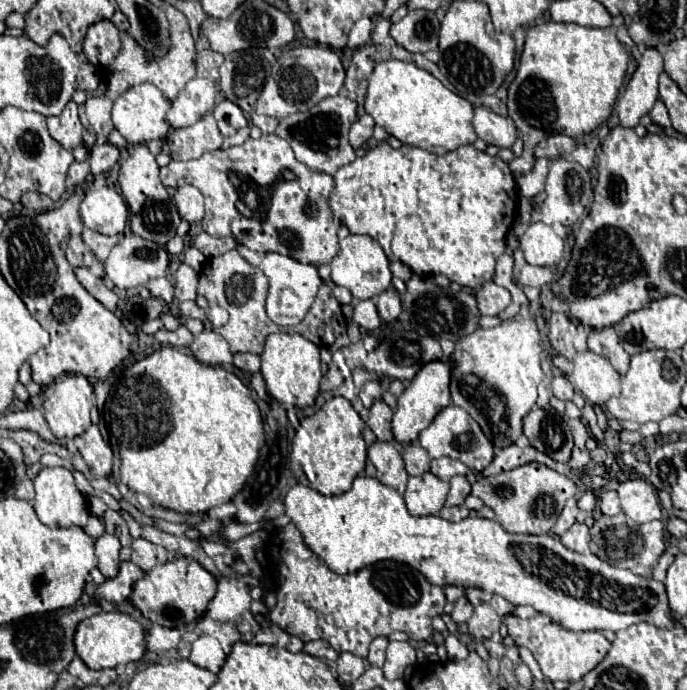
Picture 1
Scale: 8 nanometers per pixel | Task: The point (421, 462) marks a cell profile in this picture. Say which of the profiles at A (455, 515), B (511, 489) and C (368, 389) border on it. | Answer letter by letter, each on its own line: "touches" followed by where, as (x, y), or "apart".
A: apart
B: apart
C: apart

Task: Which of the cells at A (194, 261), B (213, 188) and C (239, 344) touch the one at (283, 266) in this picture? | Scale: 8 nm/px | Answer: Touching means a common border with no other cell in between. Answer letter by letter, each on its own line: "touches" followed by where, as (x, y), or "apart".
A: apart
B: touches (289, 257)
C: touches (266, 297)

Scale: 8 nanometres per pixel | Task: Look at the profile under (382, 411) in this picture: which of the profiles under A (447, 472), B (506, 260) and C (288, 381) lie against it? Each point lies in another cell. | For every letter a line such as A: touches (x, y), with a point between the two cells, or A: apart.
A: apart
B: apart
C: apart

